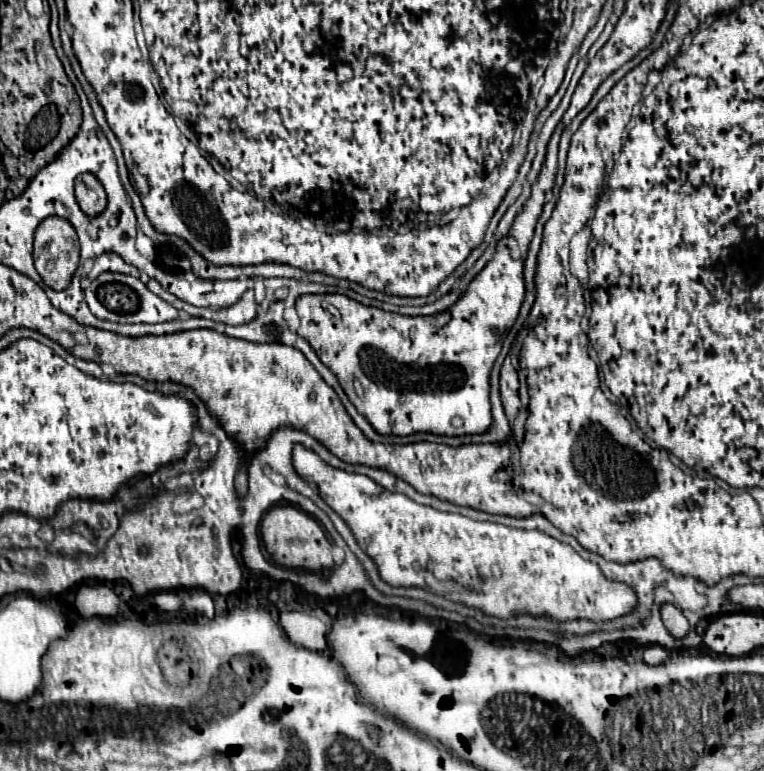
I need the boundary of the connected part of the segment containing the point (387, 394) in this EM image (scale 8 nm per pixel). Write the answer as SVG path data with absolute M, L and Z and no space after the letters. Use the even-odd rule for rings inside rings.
M500 239L494 259L474 277L468 291L448 309L446 323L432 323L432 317L404 317L386 313L338 293L302 295L296 301L296 311L300 315L298 335L312 345L320 361L338 377L358 413L364 415L380 435L412 435L420 431L436 435L480 435L492 425L490 369L524 301L526 287L522 269L524 263L514 261L510 257L506 239ZM322 303L330 303L334 309L324 309ZM354 377L364 387L362 397L356 397L352 387Z

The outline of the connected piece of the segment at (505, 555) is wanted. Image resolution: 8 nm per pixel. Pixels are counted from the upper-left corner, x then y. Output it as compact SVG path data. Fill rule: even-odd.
M302 445L294 447L292 459L296 471L306 481L314 481L320 487L322 499L348 523L358 545L376 561L380 577L390 585L426 587L424 571L428 569L434 573L436 579L454 579L462 587L466 587L468 595L462 597L464 605L478 607L484 613L500 619L508 619L514 613L532 613L532 615L550 615L560 621L576 617L608 621L636 607L636 593L628 585L608 581L596 563L582 559L570 545L560 543L558 539L546 533L512 529L500 523L472 521L456 513L442 513L434 507L412 501L406 495L392 493L366 475L334 469L328 463L324 463L314 451L304 449Z

